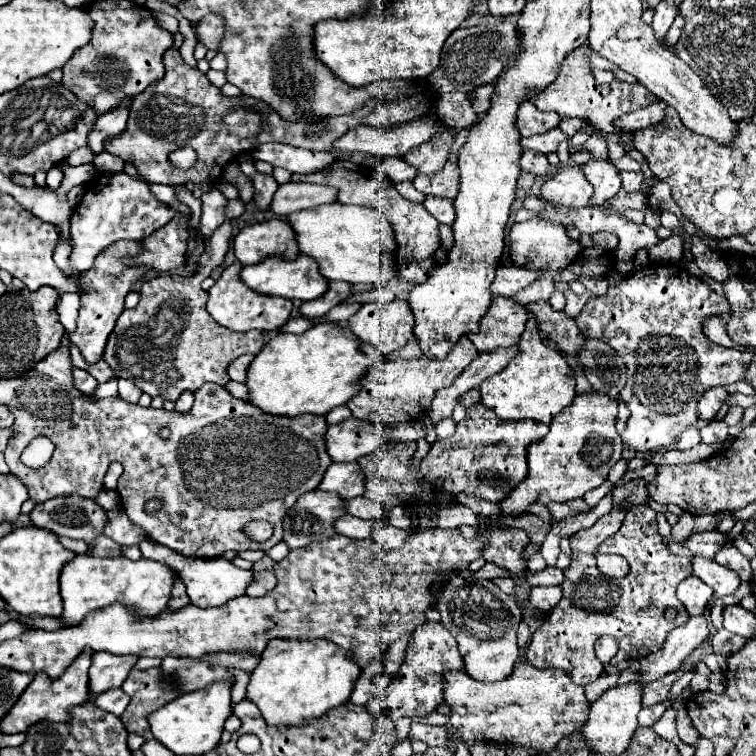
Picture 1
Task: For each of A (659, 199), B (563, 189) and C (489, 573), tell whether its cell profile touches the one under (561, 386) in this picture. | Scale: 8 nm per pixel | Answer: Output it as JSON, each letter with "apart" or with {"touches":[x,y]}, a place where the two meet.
{"A":"apart","B":"apart","C":"apart"}

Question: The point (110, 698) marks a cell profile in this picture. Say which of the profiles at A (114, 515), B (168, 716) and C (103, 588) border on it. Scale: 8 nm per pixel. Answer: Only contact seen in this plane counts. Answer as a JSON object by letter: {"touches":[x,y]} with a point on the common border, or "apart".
{"A":"apart","B":"apart","C":"apart"}

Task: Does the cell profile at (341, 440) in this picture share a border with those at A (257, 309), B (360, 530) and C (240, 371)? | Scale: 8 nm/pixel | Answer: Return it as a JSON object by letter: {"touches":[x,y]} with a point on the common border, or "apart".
{"A":"apart","B":"apart","C":"apart"}

